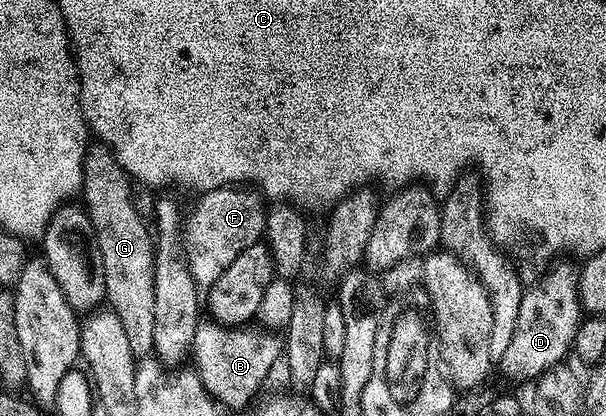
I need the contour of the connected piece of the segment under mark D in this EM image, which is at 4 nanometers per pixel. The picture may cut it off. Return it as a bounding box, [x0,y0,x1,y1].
[497,261,581,383]

